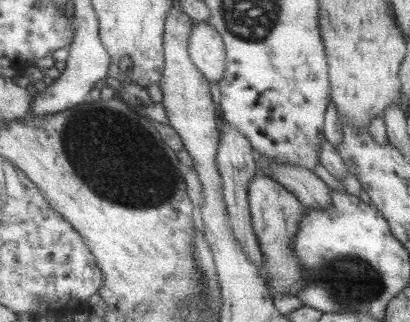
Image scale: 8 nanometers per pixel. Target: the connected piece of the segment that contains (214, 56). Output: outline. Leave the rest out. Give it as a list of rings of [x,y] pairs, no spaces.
[[[197,22],[191,37],[191,58],[212,82],[226,78],[228,50],[222,32],[209,22]]]

